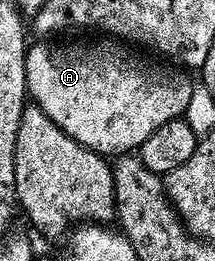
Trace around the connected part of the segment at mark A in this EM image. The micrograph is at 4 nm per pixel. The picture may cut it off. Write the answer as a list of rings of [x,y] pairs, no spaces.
[[[35,44],[28,55],[28,87],[33,104],[42,109],[60,131],[76,139],[76,143],[94,153],[101,153],[107,159],[141,150],[143,143],[152,139],[164,123],[185,118],[196,88],[195,82],[186,77],[149,81],[140,70],[130,69],[121,44],[110,44],[114,45],[66,45],[63,49],[45,49]]]

